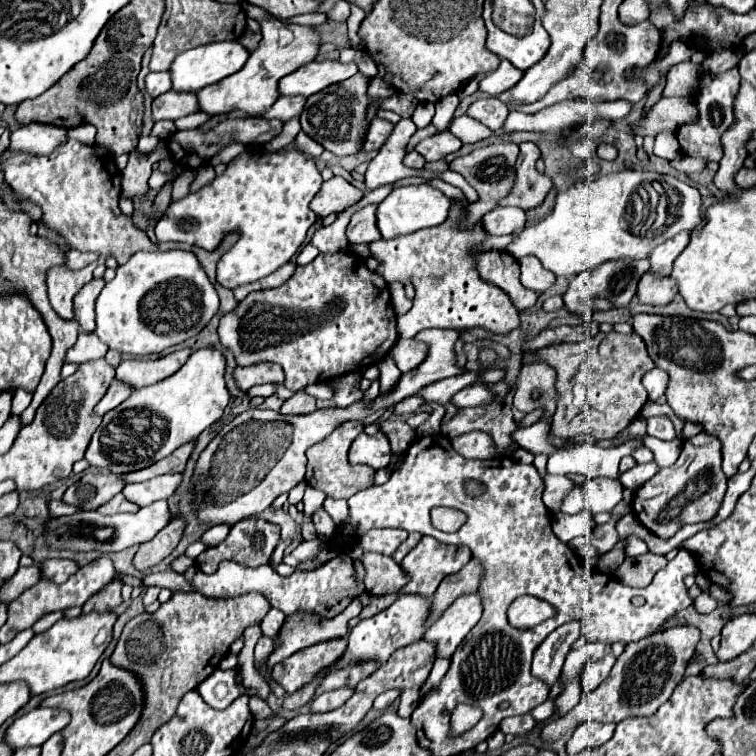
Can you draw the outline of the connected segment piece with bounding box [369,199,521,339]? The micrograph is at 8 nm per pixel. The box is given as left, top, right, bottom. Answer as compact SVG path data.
M451 199L451 211L443 225L425 229L425 231L415 231L415 235L403 235L399 239L391 239L391 241L379 239L375 243L369 243L369 253L379 261L377 273L387 283L395 283L395 281L403 283L403 285L411 283L415 287L413 307L405 315L399 315L399 319L397 319L397 331L399 331L401 339L413 339L419 331L429 329L429 327L457 329L457 331L467 331L467 329L491 331L493 329L491 333L503 335L521 325L519 311L513 307L513 301L507 299L507 303L499 303L499 299L503 299L503 295L507 295L507 293L503 293L503 289L499 289L497 285L481 279L481 275L477 271L477 257L483 253L479 247L489 237L489 233L483 229L481 221L469 229L465 229L461 225L467 217L467 207L469 207L469 201L459 203L459 199Z

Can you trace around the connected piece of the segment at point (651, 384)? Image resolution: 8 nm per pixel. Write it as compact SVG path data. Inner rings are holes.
M659 367L651 369L643 377L643 385L645 385L647 393L649 393L649 399L657 401L661 395L665 395L665 373Z

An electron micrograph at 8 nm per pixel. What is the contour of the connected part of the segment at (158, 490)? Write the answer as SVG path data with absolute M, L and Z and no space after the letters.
M177 473L175 475L159 475L149 481L143 481L143 483L127 485L123 489L123 495L129 501L143 507L143 505L151 505L159 499L169 499L179 483L181 483L181 475L177 475Z

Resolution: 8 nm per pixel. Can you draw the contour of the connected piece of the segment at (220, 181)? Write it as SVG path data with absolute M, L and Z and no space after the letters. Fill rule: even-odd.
M301 151L265 153L261 157L241 153L237 159L233 159L227 165L225 173L215 177L209 185L179 201L173 201L163 213L163 217L157 221L155 235L157 235L157 241L183 241L183 243L213 251L219 245L223 233L239 231L241 233L239 241L217 263L217 281L227 289L235 289L239 285L253 283L261 277L271 275L297 253L297 249L307 237L309 227L317 221L317 215L311 211L309 203L319 191L321 183L323 179L315 167L315 161Z

